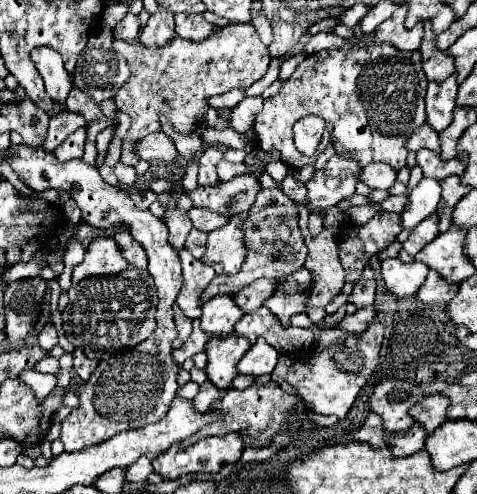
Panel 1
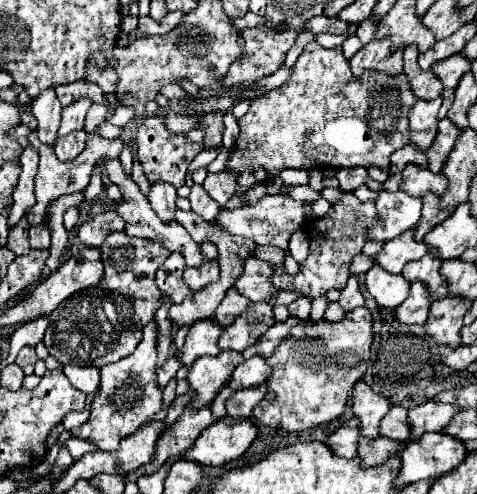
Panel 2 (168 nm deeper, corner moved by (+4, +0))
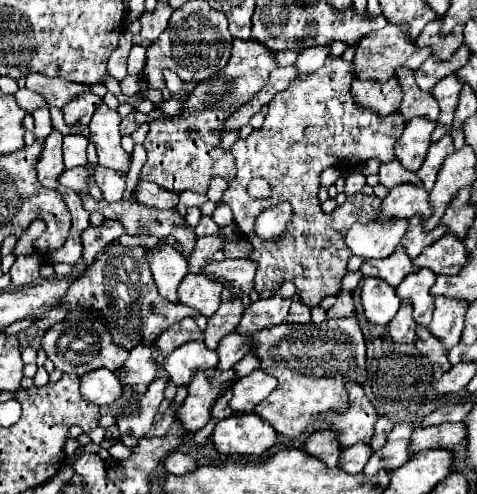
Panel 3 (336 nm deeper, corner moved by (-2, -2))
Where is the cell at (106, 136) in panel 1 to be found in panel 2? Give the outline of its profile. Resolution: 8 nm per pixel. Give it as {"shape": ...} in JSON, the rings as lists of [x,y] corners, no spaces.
{"shape":[[[96,166],[94,174],[92,174],[92,178],[90,178],[90,184],[88,184],[88,188],[84,190],[86,200],[96,200],[96,198],[100,196],[102,188],[104,188],[104,184],[102,184],[102,176],[100,176],[100,166]]]}

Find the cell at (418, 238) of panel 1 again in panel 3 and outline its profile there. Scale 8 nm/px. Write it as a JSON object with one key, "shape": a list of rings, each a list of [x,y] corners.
{"shape":[[[400,246],[394,254],[382,258],[382,260],[366,260],[362,266],[360,266],[362,274],[364,276],[378,276],[386,282],[390,282],[392,286],[398,286],[402,282],[402,278],[414,270],[418,270],[412,262],[412,258],[406,254],[406,250]]]}

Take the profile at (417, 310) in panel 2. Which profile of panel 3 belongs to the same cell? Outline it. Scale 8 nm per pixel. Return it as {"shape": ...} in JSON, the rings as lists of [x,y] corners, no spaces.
{"shape":[[[402,300],[402,306],[398,310],[398,314],[390,320],[390,336],[394,342],[416,342],[418,334],[416,328],[418,324],[412,318],[412,306],[410,300]]]}

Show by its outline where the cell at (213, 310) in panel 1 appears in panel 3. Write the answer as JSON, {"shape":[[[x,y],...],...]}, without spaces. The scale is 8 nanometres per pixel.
{"shape":[[[204,340],[186,342],[184,346],[178,346],[174,352],[170,352],[164,360],[164,370],[168,372],[170,380],[180,386],[188,384],[192,374],[202,368],[216,368],[218,354],[216,350],[208,348]]]}

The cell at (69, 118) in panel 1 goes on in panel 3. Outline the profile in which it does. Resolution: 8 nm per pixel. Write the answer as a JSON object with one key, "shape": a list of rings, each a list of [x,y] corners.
{"shape":[[[86,92],[86,94],[80,94],[78,98],[74,98],[74,102],[68,102],[62,108],[66,126],[70,128],[70,134],[82,134],[82,130],[88,126],[90,118],[96,112],[96,108],[100,106],[100,102],[102,102],[100,96]]]}

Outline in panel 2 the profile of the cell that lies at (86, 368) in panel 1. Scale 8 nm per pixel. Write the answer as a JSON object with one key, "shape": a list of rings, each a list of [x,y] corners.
{"shape":[[[64,366],[64,374],[70,380],[74,388],[78,388],[84,394],[94,394],[100,388],[100,368],[94,366]]]}

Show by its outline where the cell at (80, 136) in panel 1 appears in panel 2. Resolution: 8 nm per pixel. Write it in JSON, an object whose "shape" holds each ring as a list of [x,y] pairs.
{"shape":[[[80,130],[80,132],[72,132],[68,136],[62,136],[58,138],[56,146],[54,146],[54,152],[58,156],[58,160],[62,162],[68,162],[72,158],[76,158],[86,146],[86,132]]]}

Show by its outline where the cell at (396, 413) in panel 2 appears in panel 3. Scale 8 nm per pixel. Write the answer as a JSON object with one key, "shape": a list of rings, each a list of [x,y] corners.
{"shape":[[[386,416],[378,418],[378,422],[374,426],[374,438],[372,438],[370,446],[374,446],[374,450],[380,450],[386,444],[386,436],[390,434],[392,428],[394,428],[394,422],[390,422],[390,418],[386,418]]]}

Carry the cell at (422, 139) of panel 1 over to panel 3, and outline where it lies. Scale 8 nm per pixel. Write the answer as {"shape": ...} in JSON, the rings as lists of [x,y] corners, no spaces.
{"shape":[[[392,160],[392,162],[388,162],[388,164],[382,164],[378,176],[380,176],[380,184],[386,186],[388,190],[394,188],[394,186],[398,186],[398,184],[404,184],[404,182],[420,184],[418,174],[406,170],[398,160]]]}

